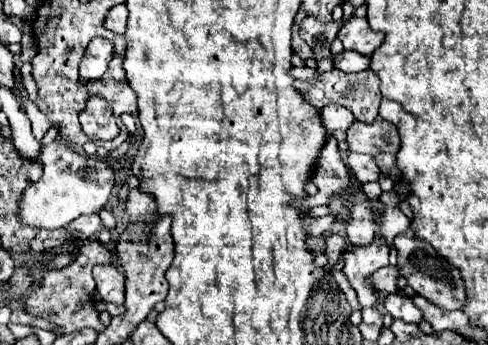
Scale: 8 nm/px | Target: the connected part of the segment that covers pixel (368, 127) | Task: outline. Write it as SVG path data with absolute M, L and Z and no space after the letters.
M377 117L373 123L361 123L355 121L347 129L347 145L353 153L397 153L399 151L399 133L397 127L381 117Z

